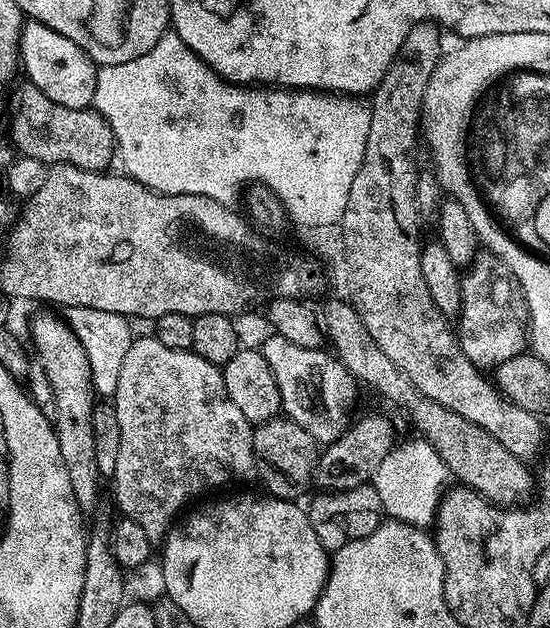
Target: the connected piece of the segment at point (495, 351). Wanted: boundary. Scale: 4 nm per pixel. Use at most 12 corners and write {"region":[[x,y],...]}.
{"region":[[479,253],[461,279],[458,347],[490,372],[527,349],[510,269]]}

